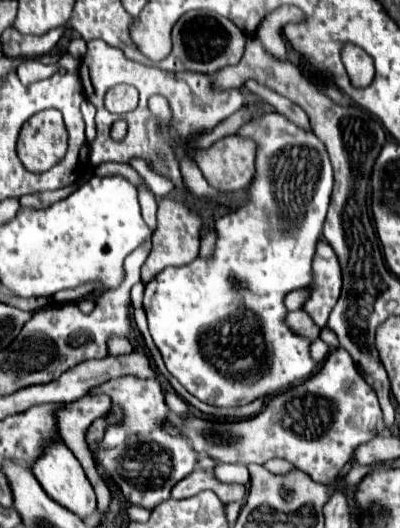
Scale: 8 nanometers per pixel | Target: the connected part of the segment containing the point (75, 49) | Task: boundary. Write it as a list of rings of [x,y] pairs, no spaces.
[[[72,39],[68,43],[67,52],[77,59],[81,59],[87,51],[87,44],[84,39]]]

